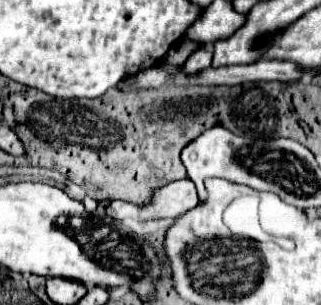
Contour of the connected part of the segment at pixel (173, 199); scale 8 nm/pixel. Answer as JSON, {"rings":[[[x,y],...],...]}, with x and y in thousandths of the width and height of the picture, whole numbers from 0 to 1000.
{"rings":[[[589,584],[533,597],[483,630],[483,708],[545,721],[620,669],[607,603]]]}

